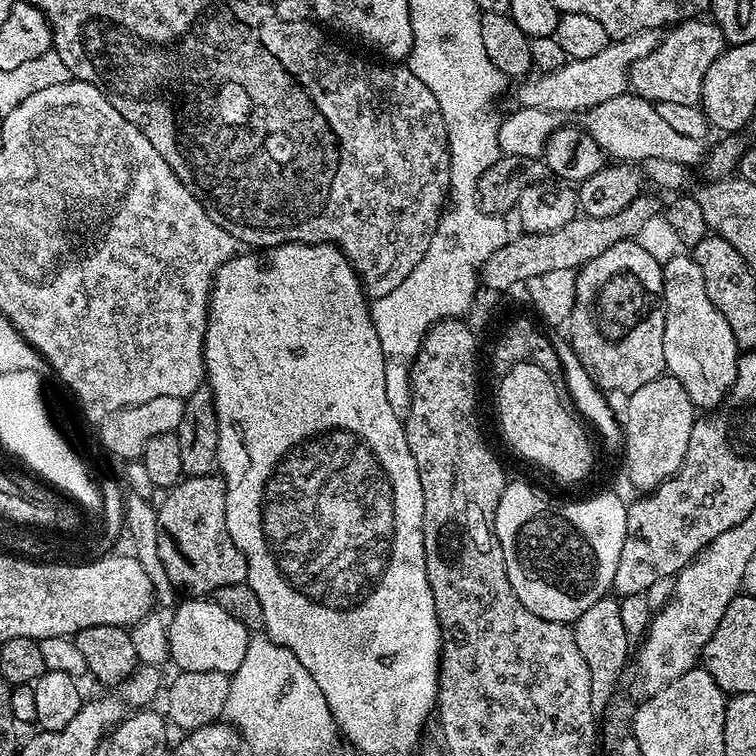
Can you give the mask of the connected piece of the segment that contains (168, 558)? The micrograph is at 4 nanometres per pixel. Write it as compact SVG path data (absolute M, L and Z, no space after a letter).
M213 474L181 479L165 496L168 497L156 508L158 555L170 582L177 589L185 588L188 594L215 594L222 586L245 583L248 579L248 563L242 550L234 546L234 538L230 538L230 530L226 528L226 486L223 476Z

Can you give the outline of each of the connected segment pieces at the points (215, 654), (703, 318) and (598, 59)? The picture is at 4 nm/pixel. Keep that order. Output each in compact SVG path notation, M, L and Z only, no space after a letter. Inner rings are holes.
M181 599L179 603L175 605L174 611L171 613L168 621L168 637L170 638L168 655L171 663L173 665L176 663L176 668L181 672L222 671L227 674L236 672L238 666L242 666L242 660L246 658L246 646L248 645L248 637L250 635L246 630L246 626L242 626L242 622L237 622L232 615L226 614L226 610L222 610L222 606L218 606L215 599L184 599L188 600L183 601L183 599Z
M677 254L662 264L664 269L664 341L662 354L667 375L673 376L690 394L692 405L698 410L715 410L724 402L730 386L736 377L738 349L734 342L734 334L730 334L730 322L722 318L718 306L710 302L710 294L706 294L706 282L702 278L702 266L693 260L691 255Z
M655 31L639 32L630 38L613 40L606 50L592 55L591 58L568 60L566 64L552 72L537 75L537 80L528 78L516 92L516 104L522 108L537 108L547 112L577 112L583 114L588 109L606 102L606 98L618 98L629 91L628 71L638 62L638 58L646 58L658 43Z

